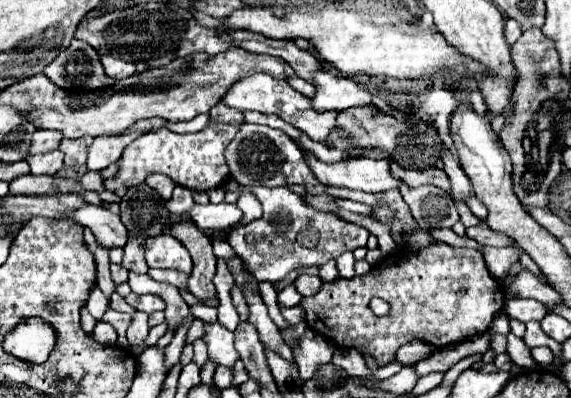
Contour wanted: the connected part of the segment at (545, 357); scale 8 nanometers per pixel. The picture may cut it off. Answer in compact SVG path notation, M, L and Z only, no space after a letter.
M535 347L535 349L531 349L531 355L533 355L533 359L539 363L539 365L543 365L545 369L551 365L551 361L553 361L553 353L551 353L551 349L549 347Z

